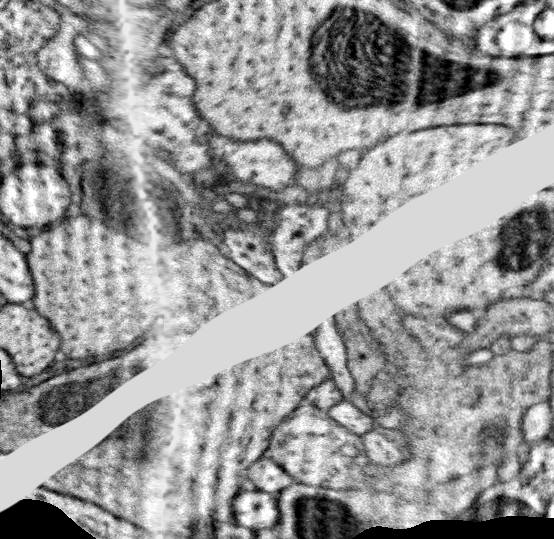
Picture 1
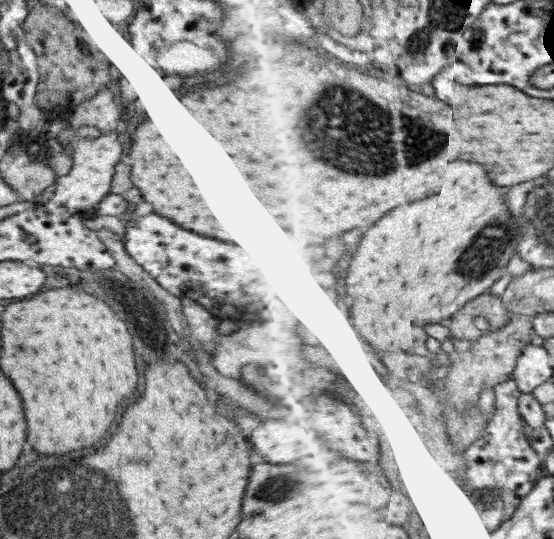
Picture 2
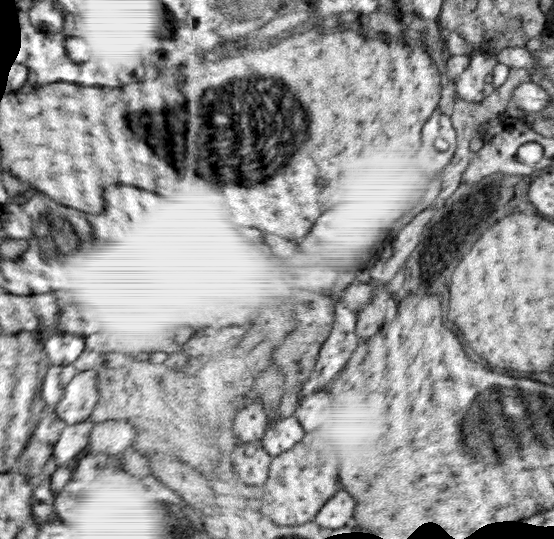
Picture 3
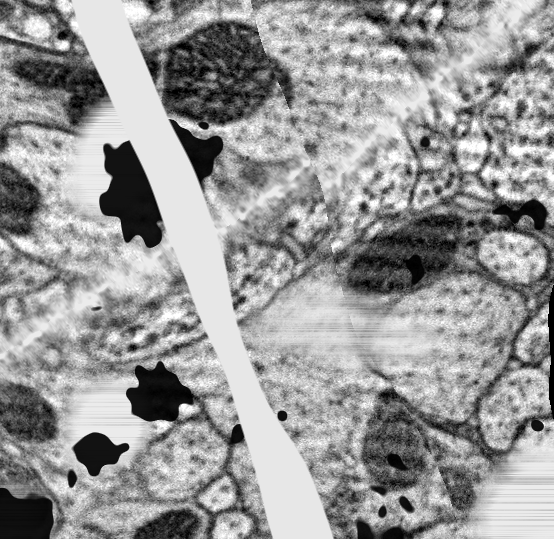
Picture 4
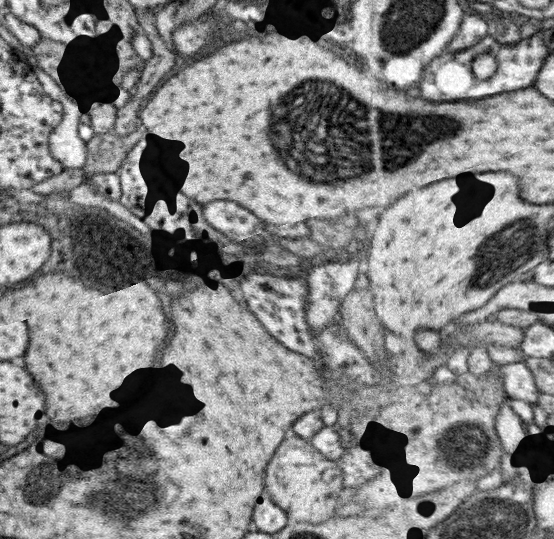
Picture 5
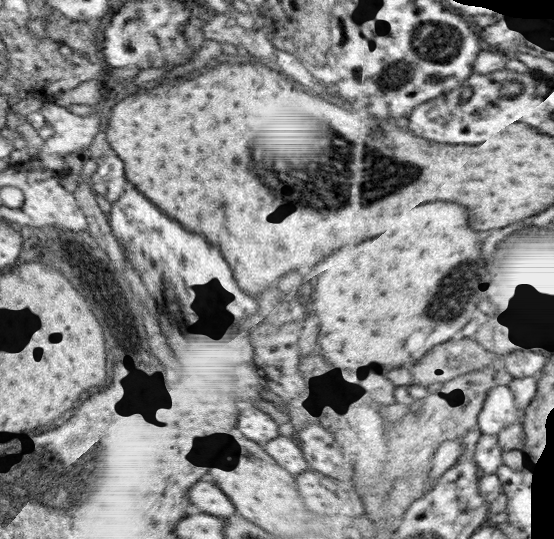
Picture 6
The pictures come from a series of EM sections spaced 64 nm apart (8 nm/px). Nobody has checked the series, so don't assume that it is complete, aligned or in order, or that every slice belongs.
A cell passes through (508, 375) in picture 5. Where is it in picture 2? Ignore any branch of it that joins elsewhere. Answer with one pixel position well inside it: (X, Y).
(534, 368)

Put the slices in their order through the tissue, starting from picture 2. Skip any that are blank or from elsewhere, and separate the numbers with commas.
2, 6, 3, 1, 5, 4

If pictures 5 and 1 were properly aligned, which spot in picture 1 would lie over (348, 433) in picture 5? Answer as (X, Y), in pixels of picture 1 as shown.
(368, 411)

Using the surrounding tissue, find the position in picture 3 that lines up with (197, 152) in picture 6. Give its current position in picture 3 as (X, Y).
(358, 128)

